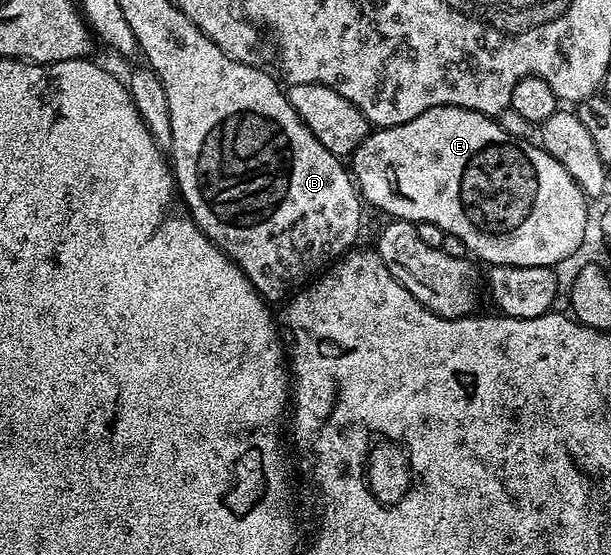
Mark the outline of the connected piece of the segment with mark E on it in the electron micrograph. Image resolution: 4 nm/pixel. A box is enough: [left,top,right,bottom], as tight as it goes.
[351,106,590,268]

